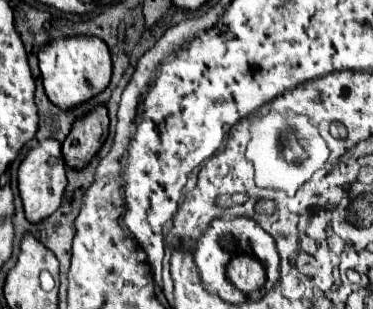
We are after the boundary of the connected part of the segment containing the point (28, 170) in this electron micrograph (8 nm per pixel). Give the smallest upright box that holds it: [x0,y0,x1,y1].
[18,137,66,223]

